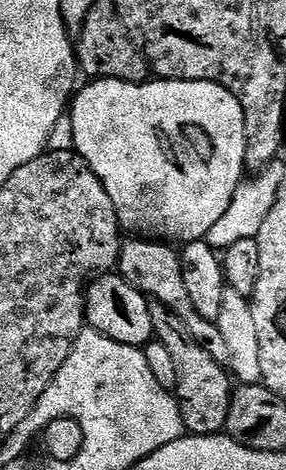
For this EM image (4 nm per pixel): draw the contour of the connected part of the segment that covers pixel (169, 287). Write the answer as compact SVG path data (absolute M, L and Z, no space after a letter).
M133 236L122 241L121 255L117 260L117 270L121 277L127 279L133 287L154 302L162 302L183 324L187 324L187 332L199 340L203 352L211 355L215 364L226 368L231 364L231 352L227 352L227 344L223 340L223 332L219 332L216 322L203 320L199 312L195 312L195 304L191 304L191 296L183 285L183 272L181 271L180 253L172 245L161 240L146 240L141 236Z

